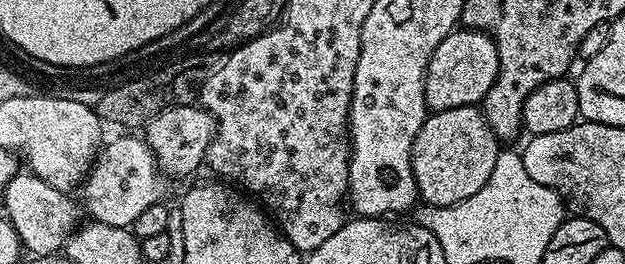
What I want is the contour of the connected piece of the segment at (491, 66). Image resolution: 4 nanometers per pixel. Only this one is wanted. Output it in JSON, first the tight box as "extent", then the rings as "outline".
{"extent":[425,28,499,111],"outline":[[[456,28],[433,52],[425,76],[425,100],[428,111],[445,108],[479,106],[483,97],[493,88],[499,71],[499,57],[495,41],[482,30]]]}

